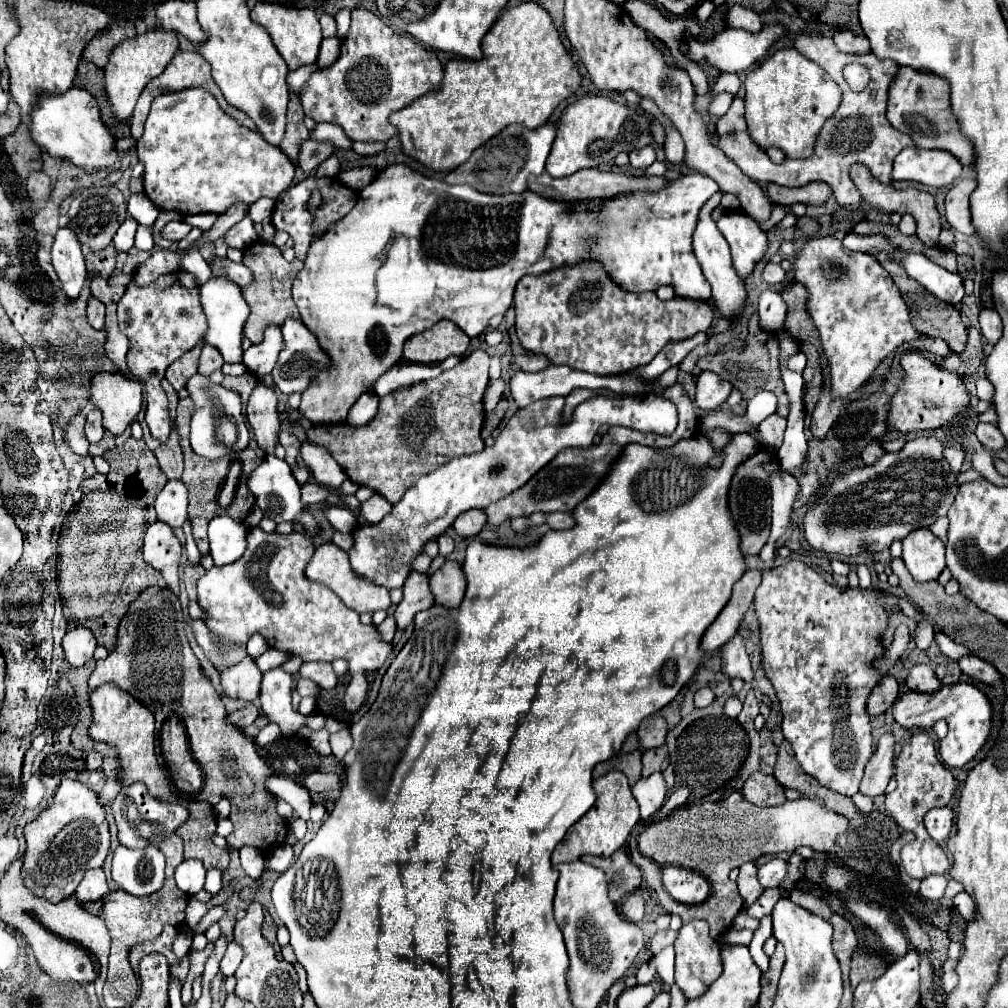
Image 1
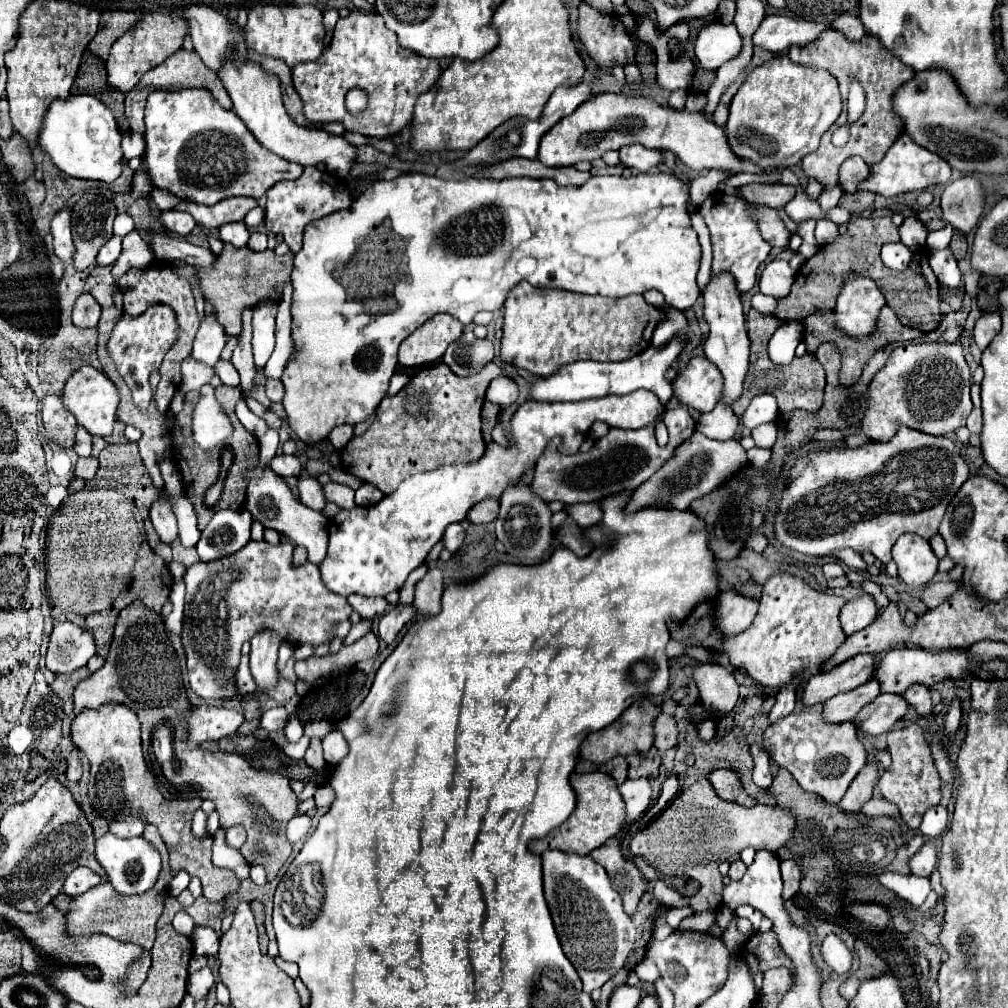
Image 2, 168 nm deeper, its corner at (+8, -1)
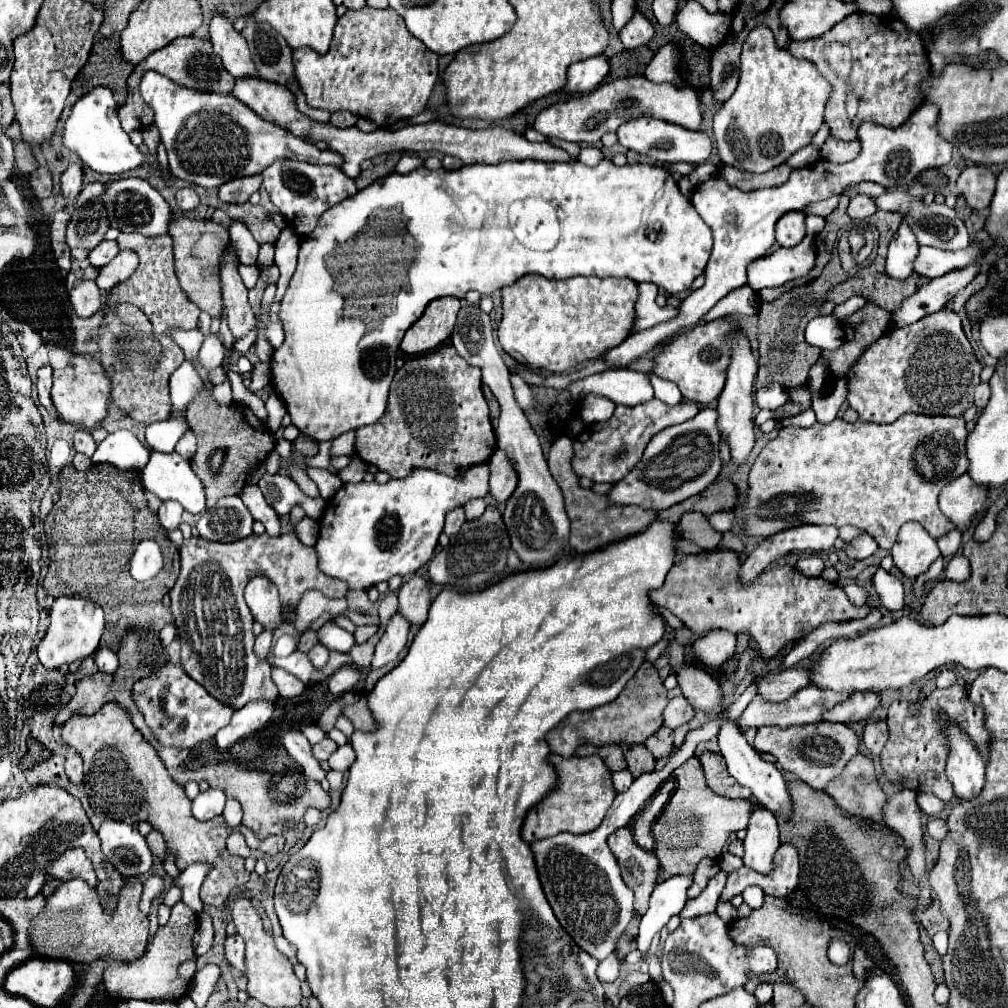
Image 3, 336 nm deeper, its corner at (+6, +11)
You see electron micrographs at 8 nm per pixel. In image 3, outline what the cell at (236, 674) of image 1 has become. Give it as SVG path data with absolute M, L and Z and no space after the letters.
M264 630L260 636L256 636L256 646L254 646L254 650L256 650L256 654L260 656L260 658L266 658L268 656L268 652L270 652L270 648L272 648L272 632L270 630Z

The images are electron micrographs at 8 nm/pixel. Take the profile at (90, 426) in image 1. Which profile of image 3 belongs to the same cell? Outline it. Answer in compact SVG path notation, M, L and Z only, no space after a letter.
M78 430L76 434L74 434L74 450L76 452L80 452L80 454L84 454L86 458L92 458L92 454L94 454L94 450L96 450L96 442L92 440L92 436L86 432L86 430Z

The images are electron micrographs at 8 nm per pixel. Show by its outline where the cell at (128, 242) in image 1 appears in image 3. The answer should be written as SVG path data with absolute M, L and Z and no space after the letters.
M104 240L102 246L96 246L96 248L90 252L88 262L90 262L92 266L96 266L96 268L102 268L102 266L106 266L118 252L120 252L120 250L118 250L118 244L116 244L114 240L112 240L112 242Z

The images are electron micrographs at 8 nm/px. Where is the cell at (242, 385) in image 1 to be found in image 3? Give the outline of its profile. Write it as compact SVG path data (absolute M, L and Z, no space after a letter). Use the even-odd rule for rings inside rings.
M204 388L204 392L188 406L186 420L198 438L198 452L190 464L192 464L192 470L198 474L198 478L204 484L208 508L212 508L218 502L218 498L222 498L222 496L240 494L242 488L246 486L248 468L256 462L264 462L266 456L274 450L274 438L270 436L270 430L264 426L264 422L260 422L252 414L250 408L244 408L238 404L220 406L212 398L208 388ZM220 448L226 452L224 462L222 462L220 470L212 470L210 456L214 450L220 450Z

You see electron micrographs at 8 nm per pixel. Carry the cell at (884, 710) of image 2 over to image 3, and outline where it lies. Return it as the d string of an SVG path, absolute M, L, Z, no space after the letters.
M854 692L844 702L838 702L838 706L826 710L826 714L822 714L822 720L844 722L844 724L862 722L862 720L870 718L872 710L878 704L880 704L878 694L874 694L874 692Z

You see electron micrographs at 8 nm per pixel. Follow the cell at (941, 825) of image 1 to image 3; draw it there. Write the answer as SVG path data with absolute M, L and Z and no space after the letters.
M918 794L916 802L928 816L940 816L944 812L944 802L940 798L934 798L934 794Z

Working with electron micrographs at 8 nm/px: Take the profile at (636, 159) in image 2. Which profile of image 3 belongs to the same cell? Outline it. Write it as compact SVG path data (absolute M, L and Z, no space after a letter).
M648 116L634 118L630 122L624 122L616 134L618 134L618 142L624 148L650 156L658 164L666 164L666 162L702 164L708 160L708 156L712 152L712 140L706 130L686 130L686 128L674 126L670 122L662 122L660 118L648 118Z

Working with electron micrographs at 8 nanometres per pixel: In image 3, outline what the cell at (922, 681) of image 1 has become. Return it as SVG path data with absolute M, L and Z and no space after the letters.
M946 726L946 734L950 742L946 776L954 784L954 794L960 800L976 798L986 782L986 762L958 726Z

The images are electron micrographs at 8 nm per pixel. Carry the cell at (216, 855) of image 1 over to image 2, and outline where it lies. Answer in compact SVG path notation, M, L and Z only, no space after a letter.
M108 704L100 710L82 710L80 716L72 722L72 742L78 746L90 760L90 786L88 794L90 800L100 816L106 820L114 820L124 812L126 802L128 808L142 810L146 820L152 822L164 844L170 852L170 868L172 872L186 870L190 876L196 876L202 880L204 896L212 902L222 900L224 896L238 890L240 880L234 876L234 872L216 868L210 860L212 856L212 840L196 840L190 834L192 816L202 806L200 798L192 800L164 800L156 786L156 778L146 766L142 746L140 746L140 722L138 716L124 704Z

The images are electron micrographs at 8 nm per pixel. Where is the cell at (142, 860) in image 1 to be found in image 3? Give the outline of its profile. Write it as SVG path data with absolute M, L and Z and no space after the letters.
M106 820L98 828L98 838L102 842L102 852L106 860L122 876L140 876L152 868L152 852L146 838L136 826L116 820Z

